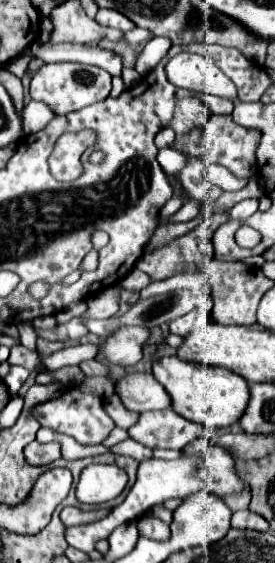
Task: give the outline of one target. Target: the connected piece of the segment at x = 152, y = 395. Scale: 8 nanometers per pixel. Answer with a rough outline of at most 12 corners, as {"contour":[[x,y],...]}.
{"contour":[[132,371],[116,383],[124,407],[136,413],[170,407],[152,373]]}

